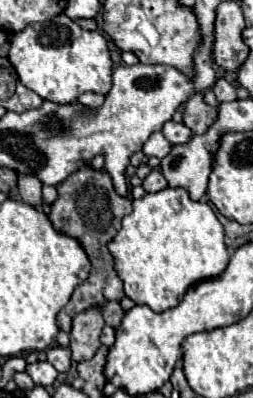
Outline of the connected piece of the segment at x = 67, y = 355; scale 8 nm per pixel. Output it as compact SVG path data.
M53 346L47 350L47 362L51 362L59 372L67 372L71 368L71 350L63 346Z

